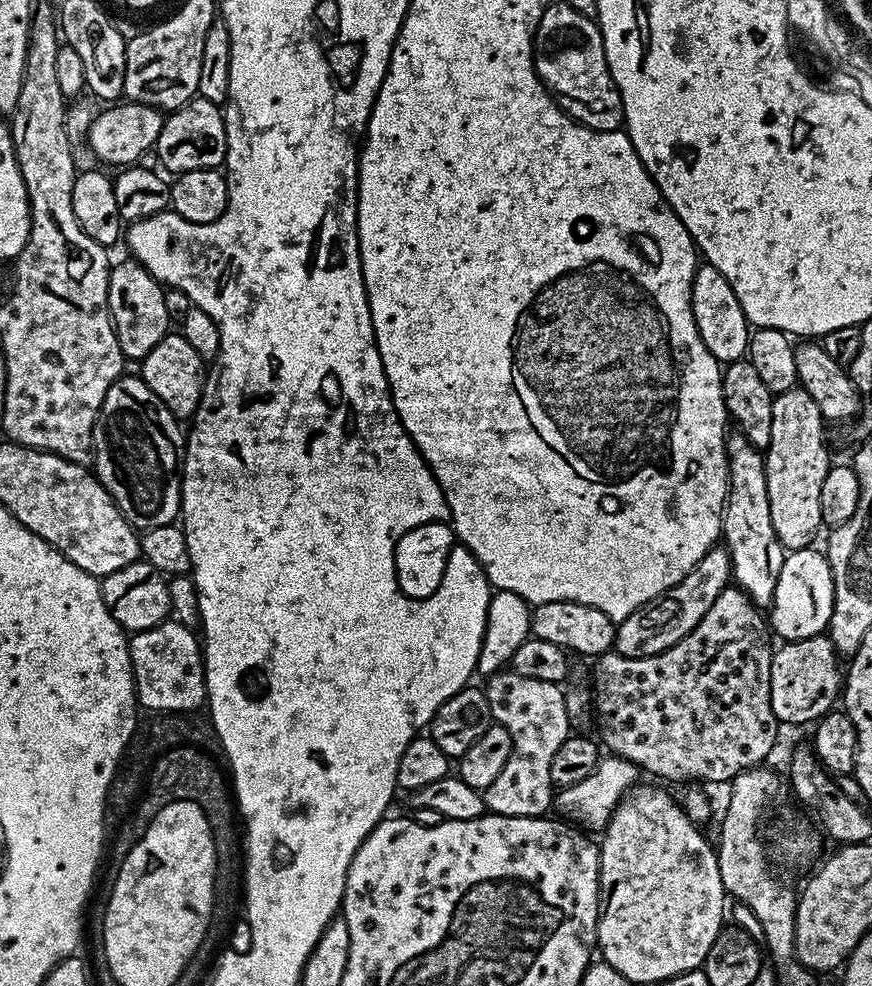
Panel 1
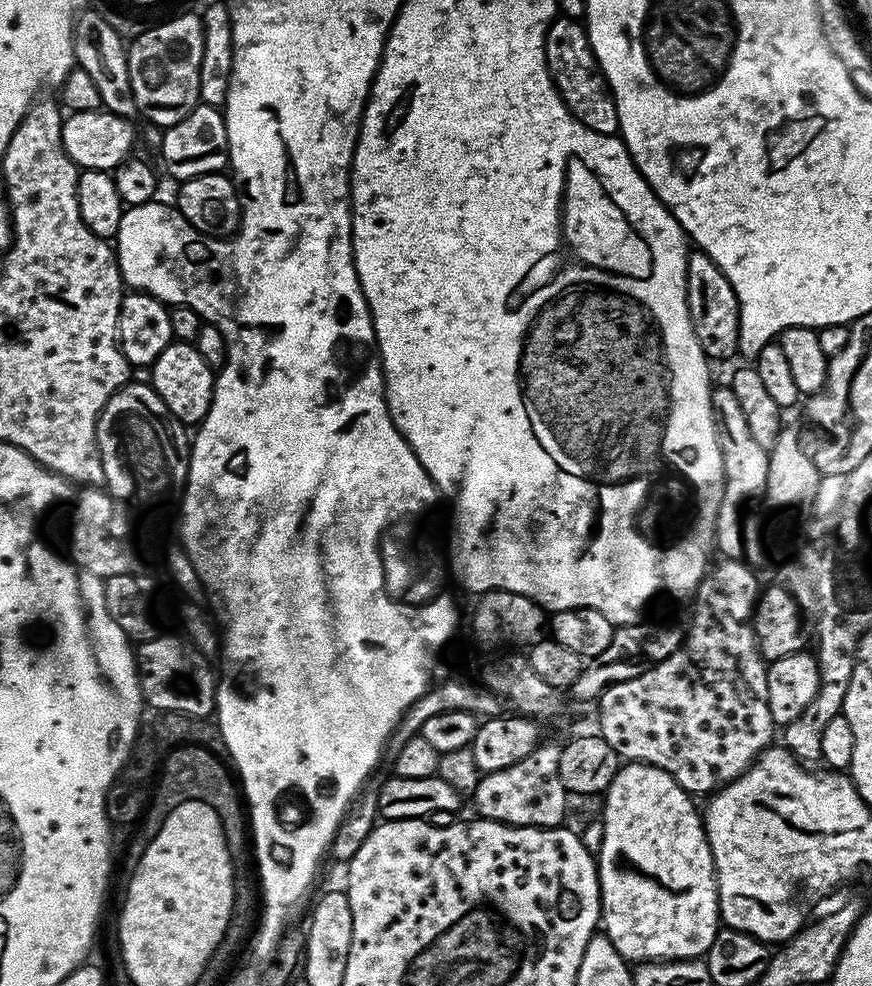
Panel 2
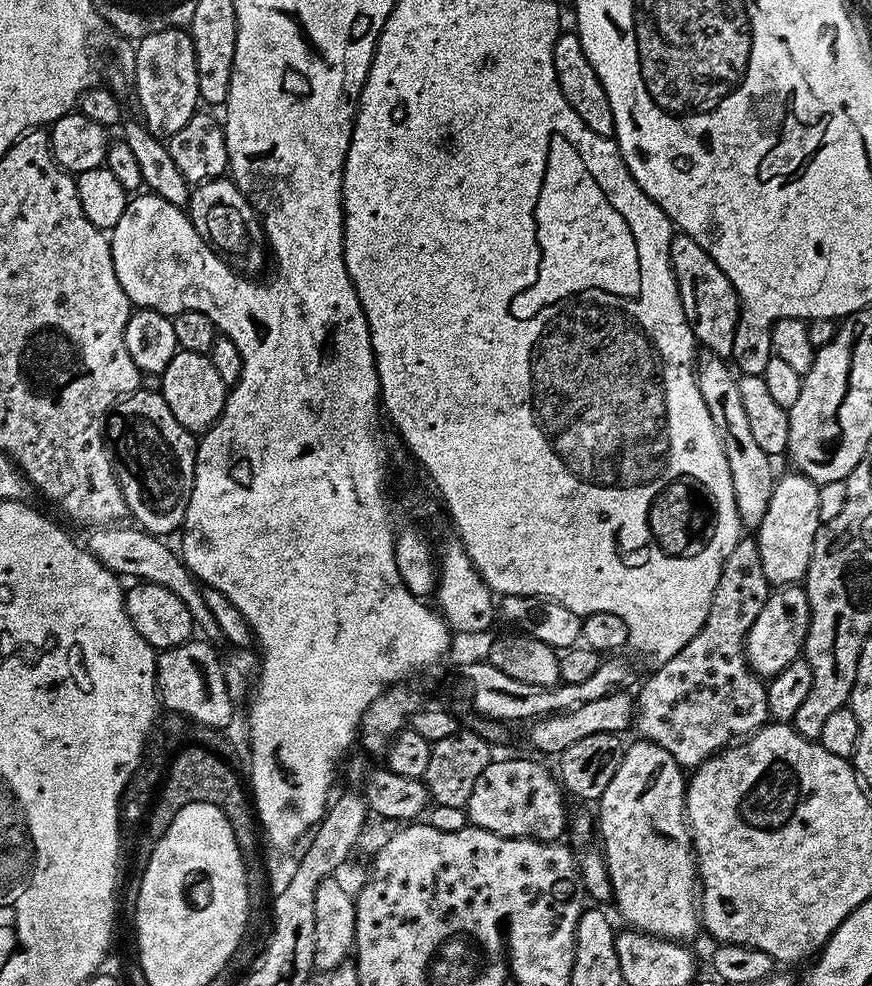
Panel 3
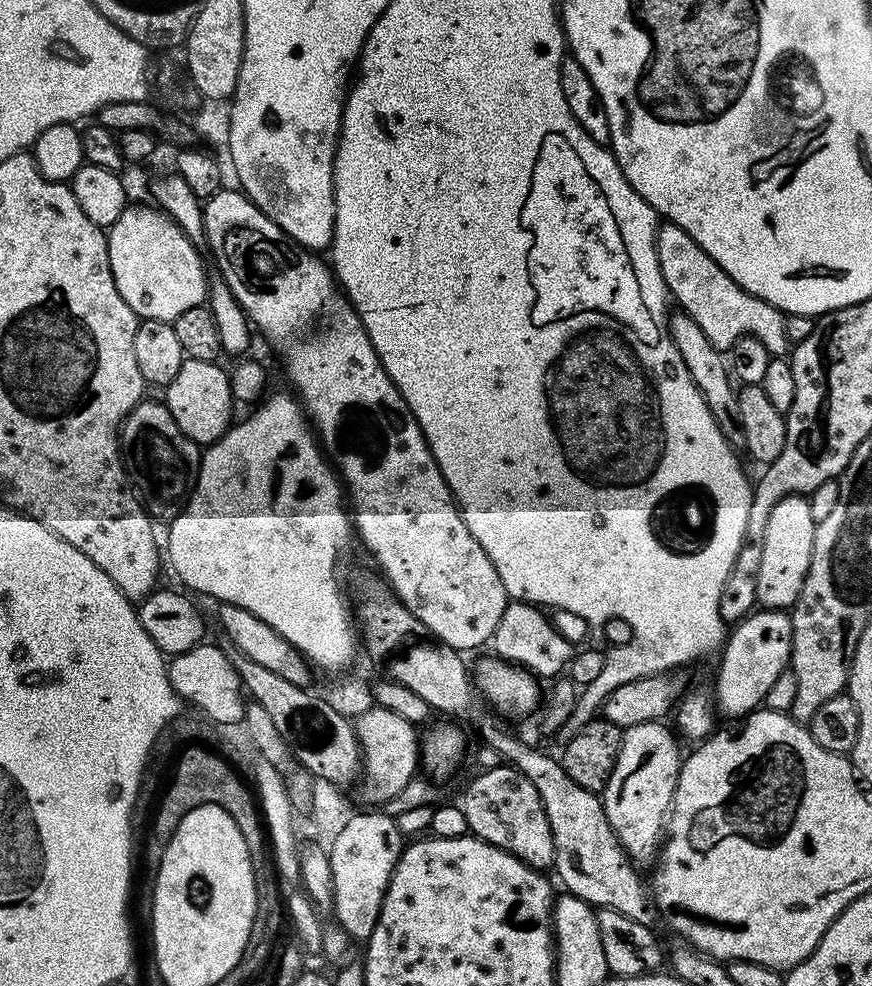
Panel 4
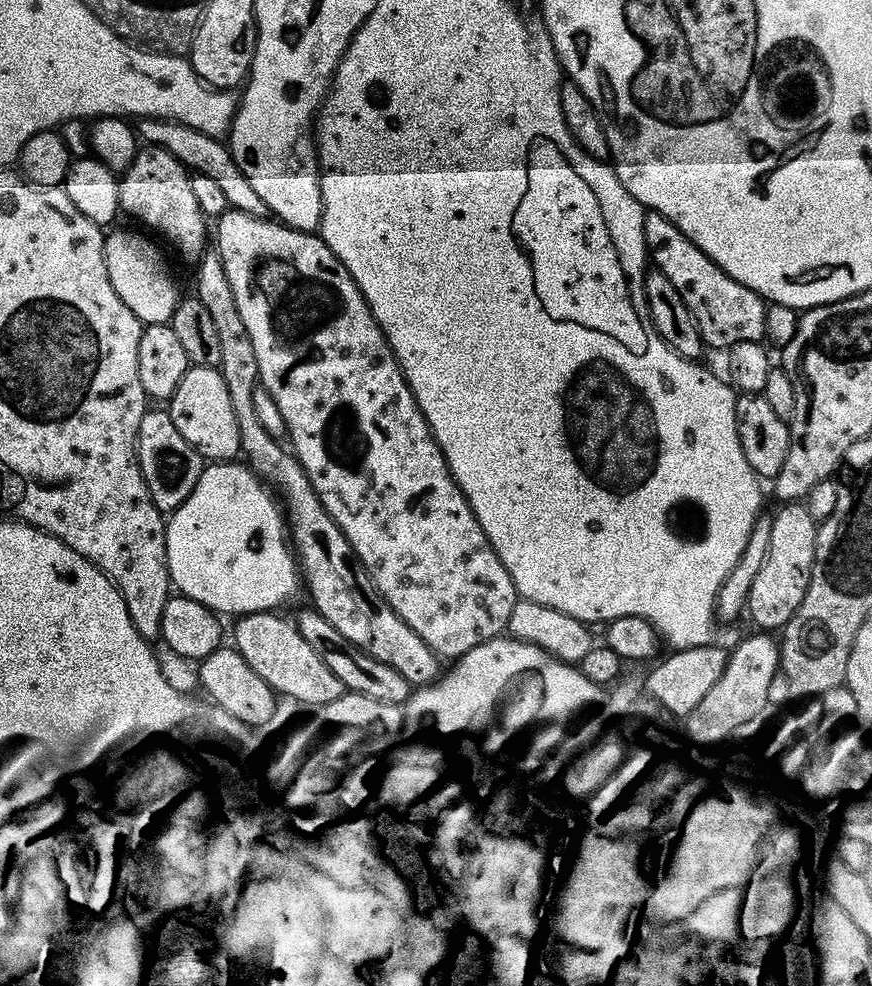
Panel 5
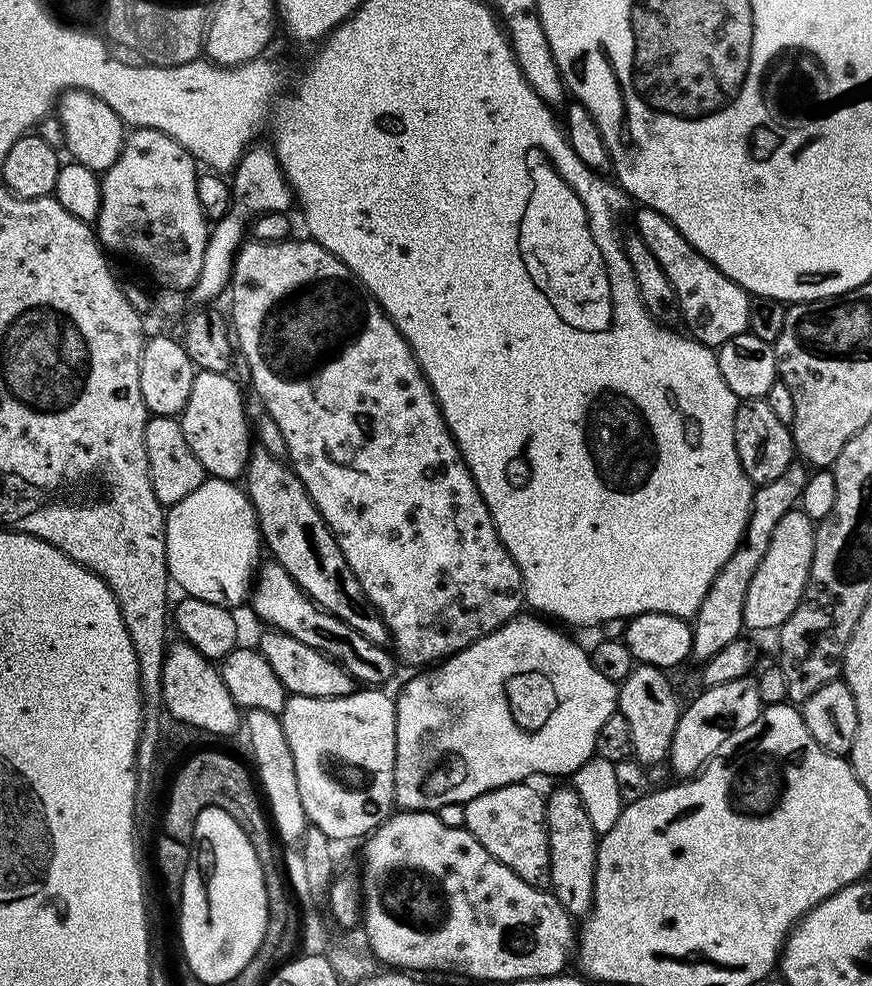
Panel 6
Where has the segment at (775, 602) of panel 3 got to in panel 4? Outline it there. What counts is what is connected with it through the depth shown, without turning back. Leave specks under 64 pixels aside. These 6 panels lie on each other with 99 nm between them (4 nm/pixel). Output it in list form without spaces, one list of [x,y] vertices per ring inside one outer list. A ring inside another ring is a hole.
[[[756,610],[735,625],[736,633],[723,645],[724,658],[714,687],[714,703],[721,713],[743,718],[763,705],[770,686],[789,667],[792,658],[792,618],[784,610]]]

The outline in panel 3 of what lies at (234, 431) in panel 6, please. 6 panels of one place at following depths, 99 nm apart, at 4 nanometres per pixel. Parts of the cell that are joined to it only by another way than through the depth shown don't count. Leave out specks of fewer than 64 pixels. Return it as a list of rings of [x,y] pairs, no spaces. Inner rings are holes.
[[[177,350],[174,358],[170,358],[170,366],[160,373],[158,383],[158,391],[164,397],[166,406],[170,406],[170,414],[174,414],[181,426],[193,434],[203,434],[216,423],[230,391],[229,385],[222,382],[218,370],[214,370],[211,359],[205,353],[183,350]]]

